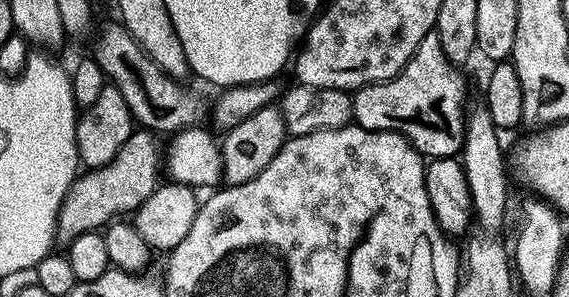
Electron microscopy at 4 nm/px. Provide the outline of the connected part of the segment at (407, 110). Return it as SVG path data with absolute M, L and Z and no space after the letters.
M436 31L429 32L419 42L415 54L403 66L398 76L384 80L378 84L368 84L366 88L358 88L352 93L353 120L360 128L376 132L398 132L411 141L413 147L422 157L456 157L465 146L465 80L460 76L458 65L452 64L443 54L443 46L439 46Z

